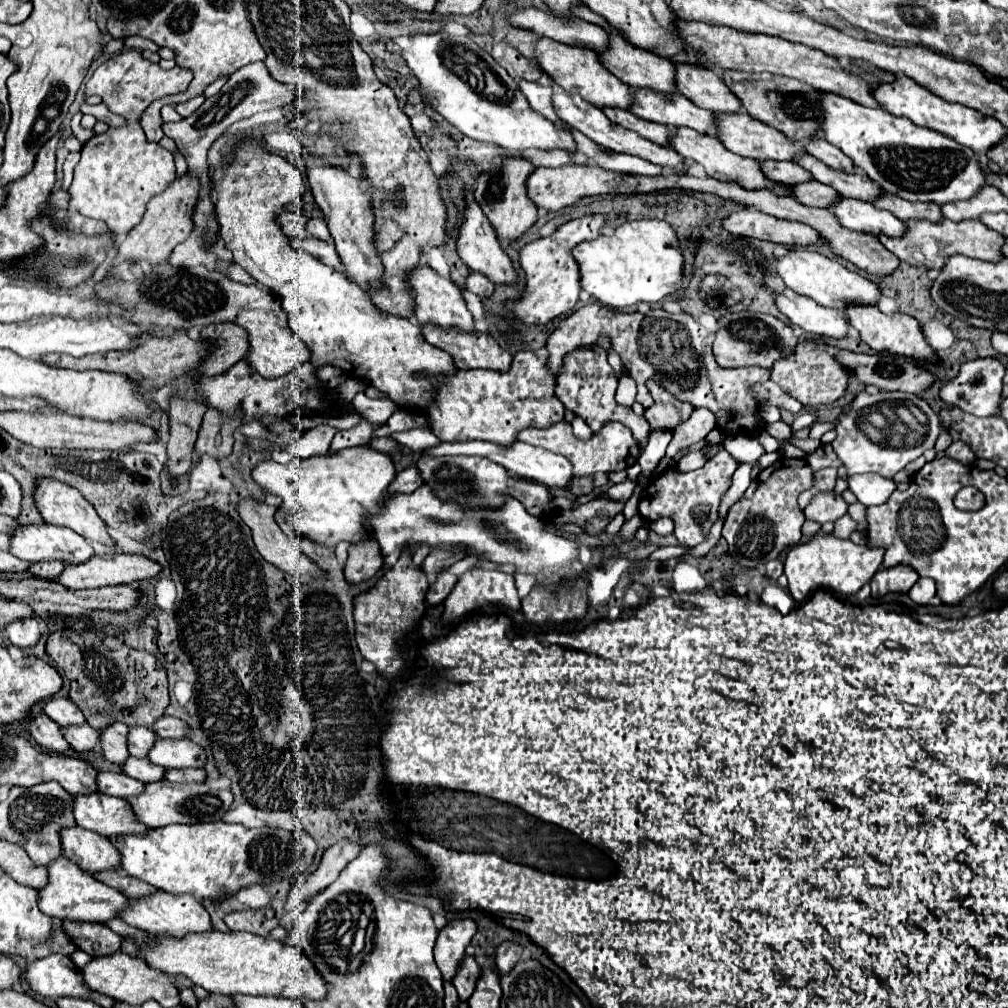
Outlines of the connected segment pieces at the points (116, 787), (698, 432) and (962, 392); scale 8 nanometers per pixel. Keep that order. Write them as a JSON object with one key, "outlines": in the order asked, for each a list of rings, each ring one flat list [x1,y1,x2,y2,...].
{"outlines":[[[99,772,97,774,97,790,107,796,129,798,143,792,143,782,123,774,123,772]],[[695,408,693,414,691,414,691,418,687,422,679,424,673,430,673,440,669,442,667,456,669,458,677,458,681,452,685,452,691,446,699,444,701,440,705,440,705,436,713,428,717,428,715,414,711,414,711,410,707,410,707,408]],[[995,358,969,360,961,366,961,370,955,378,945,382,945,386,939,390,939,398,943,400,943,404,961,408,961,410,975,414,975,416,997,416,999,402,1001,402,1003,376,1005,376,1005,366]]]}

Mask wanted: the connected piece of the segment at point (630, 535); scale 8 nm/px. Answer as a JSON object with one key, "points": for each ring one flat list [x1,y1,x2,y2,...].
{"points":[[635,514,635,516,633,516,633,518,629,518,629,520,625,520,625,522,623,522,623,526,621,526,621,530,619,530,621,540,633,540,633,538,635,538,637,528,641,528,643,524,645,524,645,520,643,520,639,514]]}

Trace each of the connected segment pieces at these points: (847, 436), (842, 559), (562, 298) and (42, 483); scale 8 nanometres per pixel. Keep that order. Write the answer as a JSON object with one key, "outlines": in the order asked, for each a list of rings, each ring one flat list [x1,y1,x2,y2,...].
{"outlines":[[[867,392,857,394,857,398,853,400,851,412,845,414,845,416,841,416,841,422,835,426,837,438,831,442,835,454,839,456,839,460,843,462,843,466,847,468,847,474,849,474,849,476,853,476,853,474,865,474,865,472,879,472,879,474,885,476,885,478,893,478,901,468,905,468,909,462,913,462,915,458,919,458,925,450,929,450,929,448,935,446,935,440,937,440,937,436,939,436,939,432,941,432,939,416,931,410,931,406,929,406,924,399,915,398,915,396,911,396,911,398,913,398,913,404,917,404,917,406,929,416,927,436,925,436,925,440,923,440,919,446,915,446,915,448,887,448,887,446,881,446,881,444,873,442,873,440,871,440,867,434,863,434,863,432,859,430,859,426,857,426,857,418,861,416,861,410,863,410,863,408,869,408,869,406,873,406,873,404,879,404,879,402,883,402,883,400,887,400,887,396,885,396,883,392,879,392,879,394,875,394,875,396,871,396,871,394,867,394]],[[817,534,811,540,797,544,785,558,785,574,789,578,789,592,797,602,803,602,811,592,827,588,839,596,851,596,867,584,883,562,883,550,871,548,867,544,859,546,847,538,837,538,833,534]],[[591,214,583,216,579,220,571,220,563,226,559,226,551,236,543,240,535,240,527,246,523,246,519,254,519,264,525,272,525,290,517,300,505,300,505,308,511,312,511,318,523,324,547,324,553,318,559,318,561,314,569,312,577,300,579,300,579,266,575,264,571,256,571,248,583,240,593,240,601,234,601,228,605,226,605,216]],[[39,478,35,492,33,492,33,498,35,498,35,506,39,508,45,522,55,524,55,526,67,526,87,540,95,540,103,546,113,546,113,540,105,530,105,522,97,516,95,508,81,496,79,490,67,486,59,480,53,480,53,478]]]}

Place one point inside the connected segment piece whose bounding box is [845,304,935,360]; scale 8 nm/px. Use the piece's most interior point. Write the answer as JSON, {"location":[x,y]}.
{"location":[896,333]}

